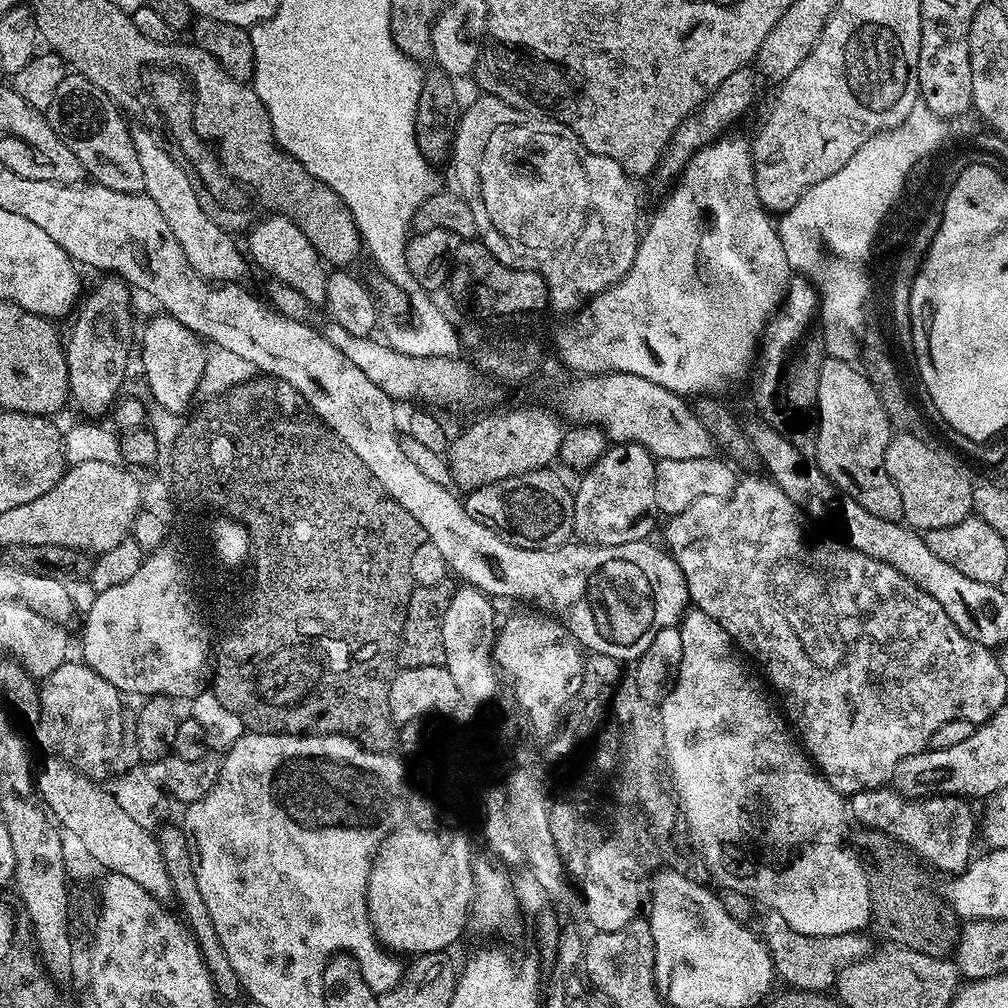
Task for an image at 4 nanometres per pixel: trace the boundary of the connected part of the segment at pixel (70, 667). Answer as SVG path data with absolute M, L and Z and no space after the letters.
M83 662L58 666L58 670L43 677L38 689L40 721L34 729L37 745L40 743L52 751L49 753L71 758L81 765L89 764L84 765L89 769L104 768L119 758L124 744L124 704L120 701L120 689Z

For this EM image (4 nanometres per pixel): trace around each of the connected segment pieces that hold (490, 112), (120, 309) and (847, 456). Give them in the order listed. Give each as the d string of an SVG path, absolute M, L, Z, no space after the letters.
M484 94L472 105L461 111L460 118L456 122L456 138L452 142L450 153L450 165L456 171L456 184L460 195L464 197L466 205L474 214L476 225L475 235L485 250L495 258L499 264L507 268L515 268L526 272L537 272L543 280L546 289L546 300L549 305L556 308L572 308L576 310L589 298L597 296L605 288L616 284L630 270L630 266L636 257L636 245L638 243L638 228L636 232L636 192L632 189L633 181L628 173L614 162L614 158L602 158L602 154L585 152L580 140L564 124L551 118L521 118L522 113L517 108L511 108L506 102L498 98Z
M108 274L103 279L89 296L87 293L83 297L75 313L72 337L66 340L68 391L74 404L76 400L88 418L100 418L96 416L102 415L108 407L109 411L121 395L124 371L128 368L128 343L132 340L133 289L122 276Z
M833 356L821 359L814 401L814 464L845 496L854 498L878 518L903 521L902 494L886 470L886 446L894 427L875 388L855 363Z

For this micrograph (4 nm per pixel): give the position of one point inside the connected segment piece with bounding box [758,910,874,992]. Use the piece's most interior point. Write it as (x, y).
(810, 963)

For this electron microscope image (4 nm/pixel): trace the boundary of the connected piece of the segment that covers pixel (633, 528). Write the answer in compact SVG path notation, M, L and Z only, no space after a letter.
M612 444L598 458L593 468L581 475L581 485L574 493L572 502L572 527L575 535L583 543L605 548L606 546L622 546L626 542L648 540L652 532L652 516L656 512L654 502L654 474L656 460L645 448L637 444Z

